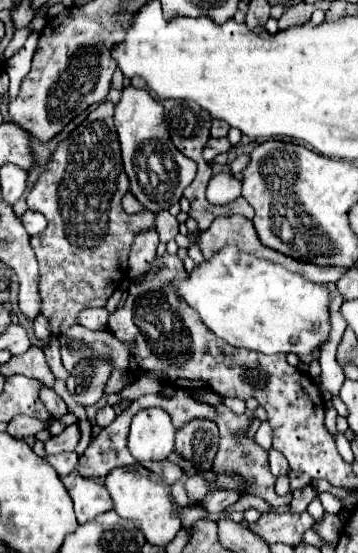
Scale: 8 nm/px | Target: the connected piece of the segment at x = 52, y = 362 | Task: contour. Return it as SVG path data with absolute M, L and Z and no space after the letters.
M53 339L51 344L44 347L43 352L53 375L58 379L66 381L70 373L62 364L59 339Z

